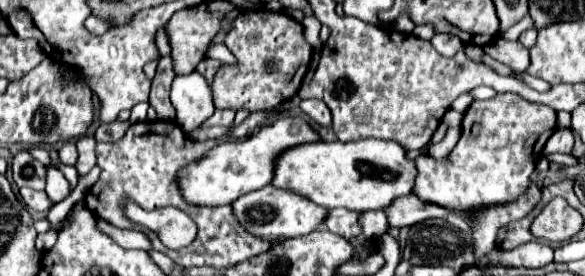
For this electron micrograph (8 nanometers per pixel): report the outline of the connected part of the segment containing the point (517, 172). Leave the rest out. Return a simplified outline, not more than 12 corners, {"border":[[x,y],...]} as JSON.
{"border":[[474,100],[444,160],[416,158],[414,194],[448,222],[514,202],[556,110]]}

